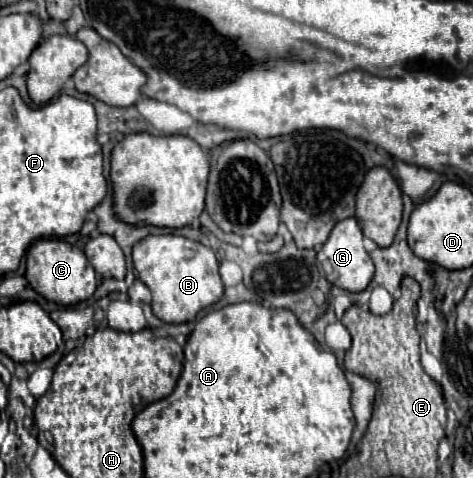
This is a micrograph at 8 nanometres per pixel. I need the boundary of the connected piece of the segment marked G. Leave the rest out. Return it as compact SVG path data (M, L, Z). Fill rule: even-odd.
M356 218L340 220L340 224L336 224L336 228L332 228L326 244L318 252L318 268L330 284L344 288L348 292L362 292L370 284L370 280L374 276L374 264L372 264L368 252L364 250L364 236L362 236L362 230L360 230Z

